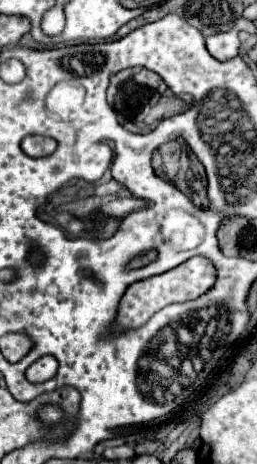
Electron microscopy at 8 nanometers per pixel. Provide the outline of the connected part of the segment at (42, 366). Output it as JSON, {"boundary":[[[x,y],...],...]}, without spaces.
{"boundary":[[[50,355],[40,357],[34,365],[30,365],[28,373],[28,381],[40,381],[40,379],[50,379],[54,373],[50,371],[50,365],[56,365],[56,359]]]}

